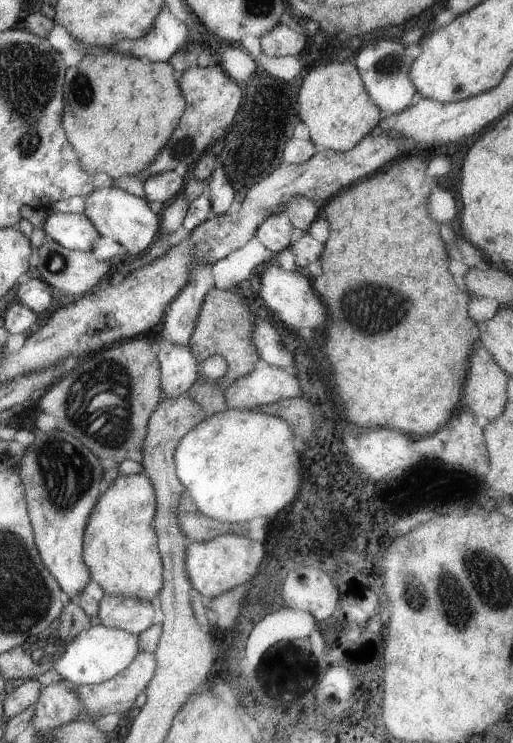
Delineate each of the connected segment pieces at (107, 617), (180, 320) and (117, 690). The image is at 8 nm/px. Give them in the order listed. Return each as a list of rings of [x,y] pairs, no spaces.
[[[104,595],[99,600],[98,617],[102,625],[139,635],[153,625],[152,602],[132,596]]]
[[[198,264],[192,268],[190,282],[170,303],[164,313],[162,338],[180,346],[188,346],[190,337],[196,328],[196,321],[202,306],[202,300],[208,290],[214,286],[213,264]]]
[[[141,651],[126,670],[119,672],[116,676],[110,678],[110,680],[95,685],[78,685],[76,694],[82,700],[82,706],[86,708],[88,720],[110,713],[128,712],[132,706],[134,706],[135,710],[134,701],[146,690],[155,672],[156,656],[153,653]]]

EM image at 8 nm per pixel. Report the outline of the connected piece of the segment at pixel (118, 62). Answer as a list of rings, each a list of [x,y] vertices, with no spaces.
[[[108,49],[85,55],[76,66],[67,67],[62,126],[68,142],[76,148],[80,168],[86,174],[105,173],[116,181],[120,176],[144,173],[156,160],[160,148],[168,142],[174,128],[178,128],[187,107],[179,84],[174,80],[174,71],[170,63],[153,63]]]

